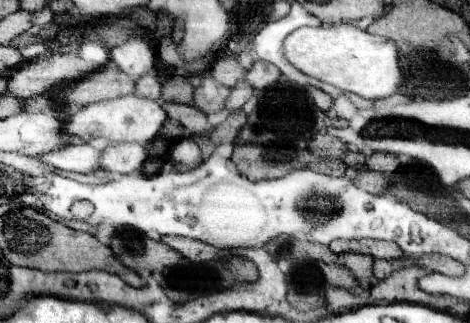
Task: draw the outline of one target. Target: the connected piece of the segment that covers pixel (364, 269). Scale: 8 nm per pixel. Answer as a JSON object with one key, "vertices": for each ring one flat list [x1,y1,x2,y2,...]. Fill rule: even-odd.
{"vertices":[[346,253,344,255,344,265,354,273,358,283,366,289,372,285,372,263,374,259,370,255,360,255,360,253]]}

